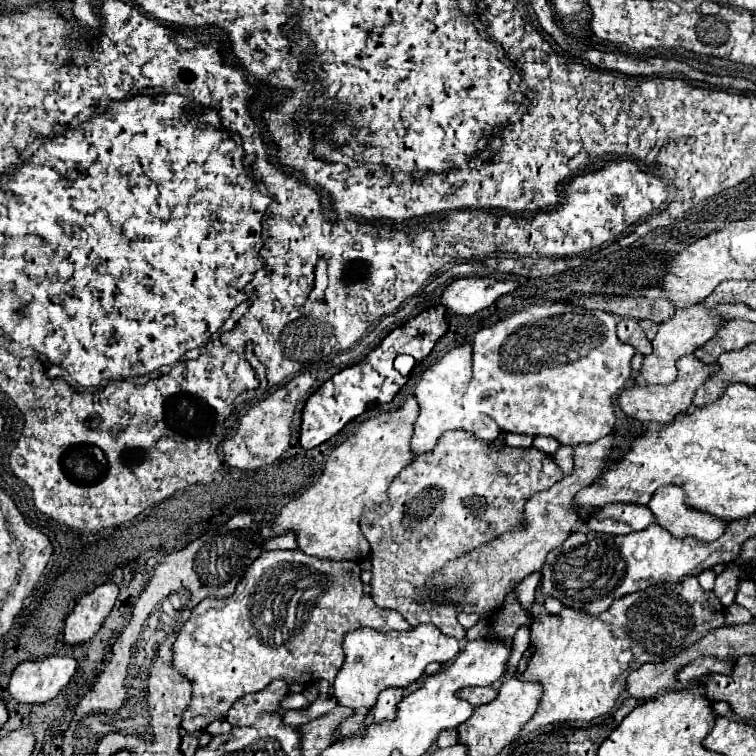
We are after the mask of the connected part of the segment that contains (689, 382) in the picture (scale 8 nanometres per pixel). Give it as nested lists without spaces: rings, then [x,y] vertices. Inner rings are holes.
[[[694,354],[682,356],[678,362],[678,376],[672,384],[654,384],[654,386],[632,386],[626,388],[620,396],[618,396],[618,406],[622,408],[624,414],[640,420],[640,422],[672,422],[676,416],[686,414],[692,410],[692,400],[696,390],[712,376],[720,370],[718,362],[712,364],[704,364],[702,360],[698,360]]]

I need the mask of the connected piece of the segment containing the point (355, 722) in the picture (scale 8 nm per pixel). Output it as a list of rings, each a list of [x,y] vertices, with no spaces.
[[[424,624],[416,626],[408,632],[376,632],[370,628],[358,628],[354,632],[348,632],[344,638],[344,652],[346,662],[340,668],[332,688],[342,706],[354,708],[354,716],[344,720],[340,724],[340,730],[336,732],[336,738],[348,738],[362,732],[366,724],[366,716],[370,706],[376,704],[376,698],[382,690],[390,686],[402,686],[406,688],[414,680],[418,680],[424,672],[424,668],[430,662],[448,662],[454,660],[460,654],[460,644],[452,636],[444,636],[438,628]]]

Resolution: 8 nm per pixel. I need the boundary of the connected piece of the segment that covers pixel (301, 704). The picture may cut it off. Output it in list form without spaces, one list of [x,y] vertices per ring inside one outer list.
[[[301,693],[288,694],[281,702],[280,712],[284,713],[289,710],[301,710],[307,708],[309,702]]]

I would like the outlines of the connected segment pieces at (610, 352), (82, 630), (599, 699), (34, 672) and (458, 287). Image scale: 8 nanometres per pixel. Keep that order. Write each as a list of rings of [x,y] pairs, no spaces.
[[[540,304],[540,306],[530,306],[522,312],[516,312],[488,328],[482,328],[474,340],[472,340],[472,372],[474,378],[470,382],[470,402],[472,406],[482,412],[488,414],[502,432],[516,432],[516,434],[530,434],[530,436],[552,436],[556,438],[560,444],[568,444],[568,446],[576,446],[576,444],[590,444],[596,442],[600,438],[604,438],[606,434],[612,432],[614,424],[616,424],[616,396],[626,388],[630,376],[632,376],[632,358],[634,358],[636,350],[630,344],[624,344],[622,340],[618,340],[616,336],[616,316],[602,312],[602,310],[586,310],[580,306],[572,306],[572,304]]]
[[[106,582],[86,594],[66,618],[64,644],[76,646],[94,638],[118,600],[118,586]]]
[[[688,576],[686,580],[676,584],[670,584],[670,582],[654,584],[654,586],[648,586],[646,590],[622,596],[620,600],[614,600],[612,606],[600,616],[588,616],[586,612],[576,612],[574,608],[568,608],[568,606],[562,608],[560,616],[552,616],[552,614],[534,616],[530,646],[518,664],[516,678],[540,680],[544,684],[544,696],[540,700],[540,708],[536,710],[534,718],[524,726],[520,736],[544,724],[574,722],[574,720],[588,722],[592,718],[598,718],[610,712],[618,696],[624,692],[626,678],[628,678],[626,672],[632,672],[646,662],[670,660],[670,656],[676,656],[676,652],[690,648],[710,630],[720,628],[724,620],[726,620],[724,606],[720,606],[720,600],[716,600],[714,592],[700,588],[696,576]]]
[[[50,656],[38,662],[22,662],[10,678],[8,692],[18,704],[44,704],[54,700],[76,674],[76,660]]]
[[[458,278],[448,284],[442,292],[440,304],[446,308],[446,316],[472,316],[488,308],[498,296],[508,294],[518,288],[514,280],[496,280],[496,278]]]

